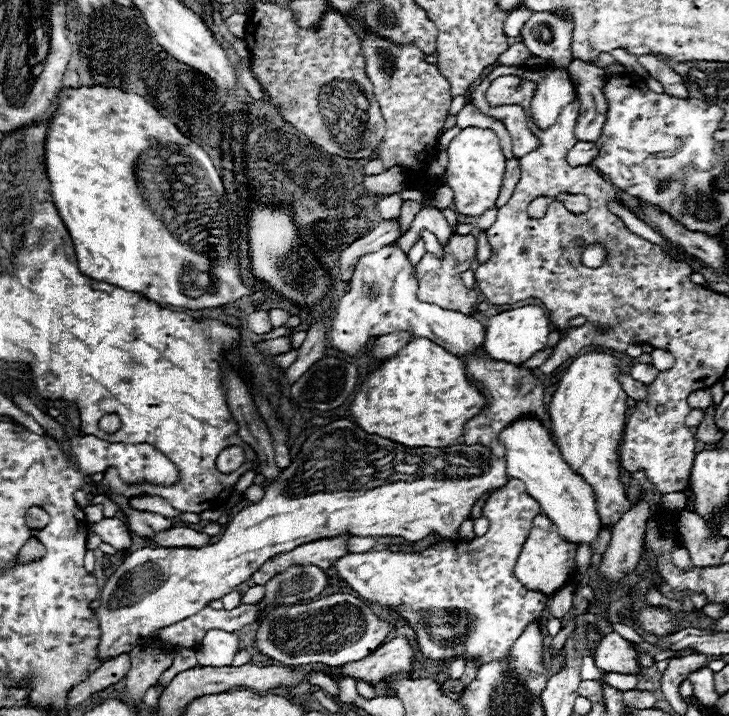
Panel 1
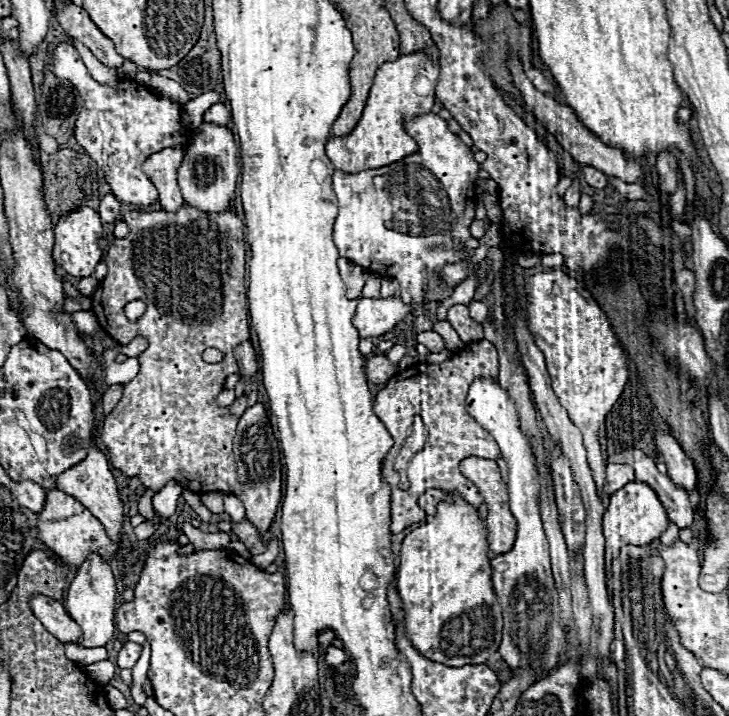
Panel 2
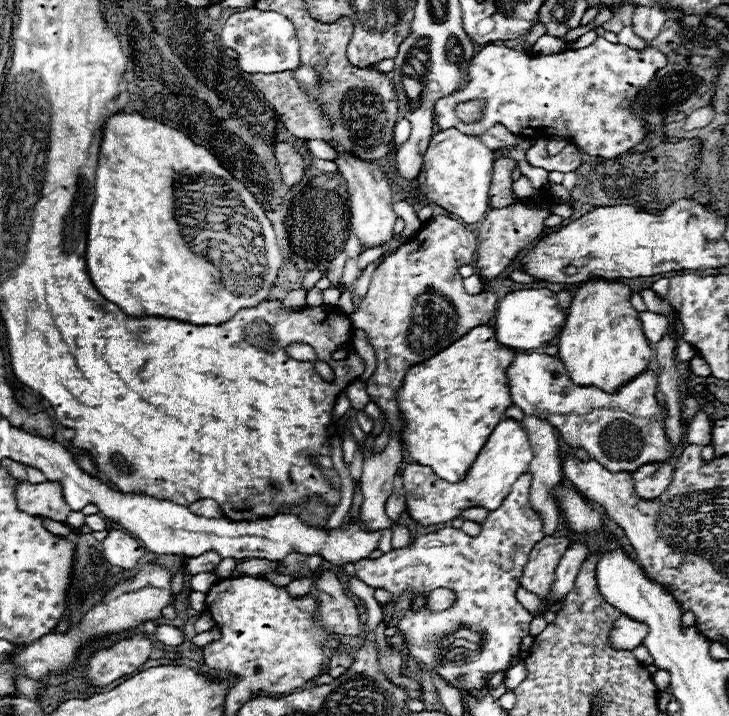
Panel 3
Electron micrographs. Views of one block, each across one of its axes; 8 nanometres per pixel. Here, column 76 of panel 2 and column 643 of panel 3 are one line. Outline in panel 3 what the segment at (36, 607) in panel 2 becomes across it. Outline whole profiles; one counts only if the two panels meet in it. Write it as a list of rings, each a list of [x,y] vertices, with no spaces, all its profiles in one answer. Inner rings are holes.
[[[620,616],[610,630],[610,644],[616,650],[634,650],[646,638],[648,628],[628,616]]]

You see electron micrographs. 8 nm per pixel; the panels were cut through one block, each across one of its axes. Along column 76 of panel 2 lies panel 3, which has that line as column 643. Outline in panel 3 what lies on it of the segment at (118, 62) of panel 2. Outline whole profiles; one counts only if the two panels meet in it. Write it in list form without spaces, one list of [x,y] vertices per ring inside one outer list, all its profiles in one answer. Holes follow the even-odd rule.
[[[640,6],[634,10],[634,16],[632,16],[632,30],[636,36],[640,36],[642,40],[650,42],[654,40],[664,22],[666,22],[666,14],[660,12],[660,8],[648,8],[648,6]]]

